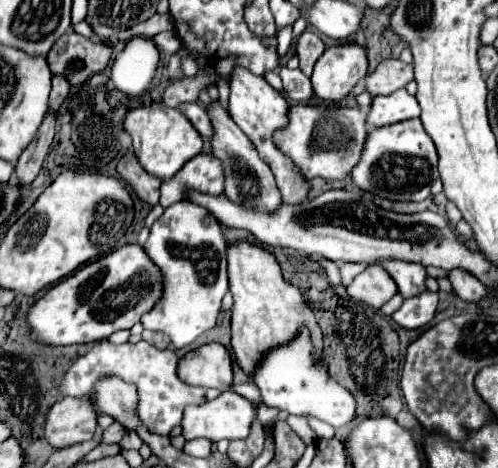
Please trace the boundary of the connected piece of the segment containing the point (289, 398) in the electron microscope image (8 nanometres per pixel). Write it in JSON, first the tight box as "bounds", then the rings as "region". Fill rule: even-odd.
{"bounds":[253,330,357,428],"region":[[[301,330],[301,334],[289,346],[271,350],[263,358],[261,368],[257,368],[253,382],[261,390],[263,402],[267,406],[287,410],[289,414],[295,414],[295,416],[319,418],[335,428],[347,426],[357,416],[355,414],[357,402],[355,402],[353,394],[349,394],[349,390],[345,390],[341,384],[337,384],[323,366],[317,366],[313,362],[307,330]]]}

